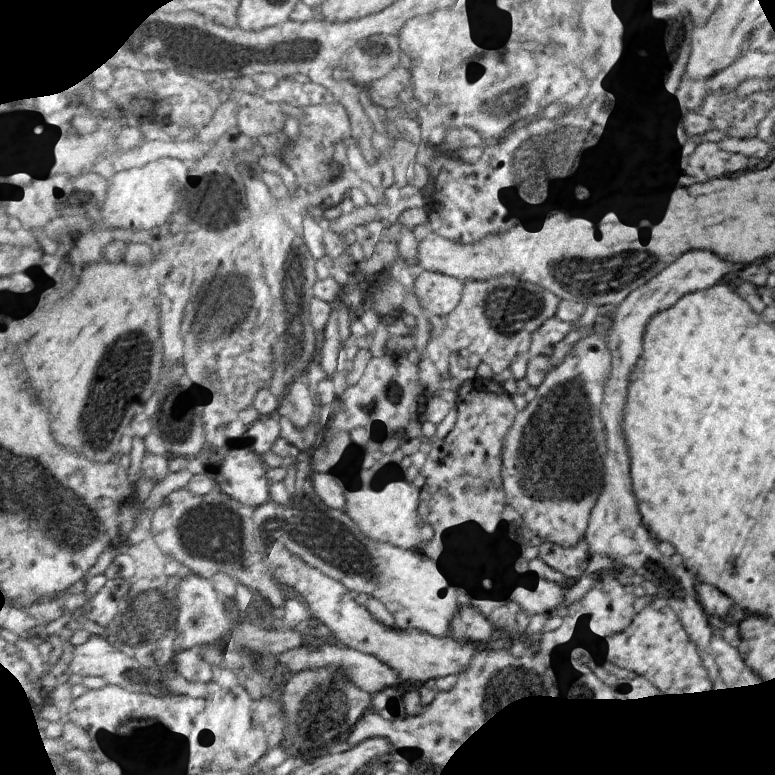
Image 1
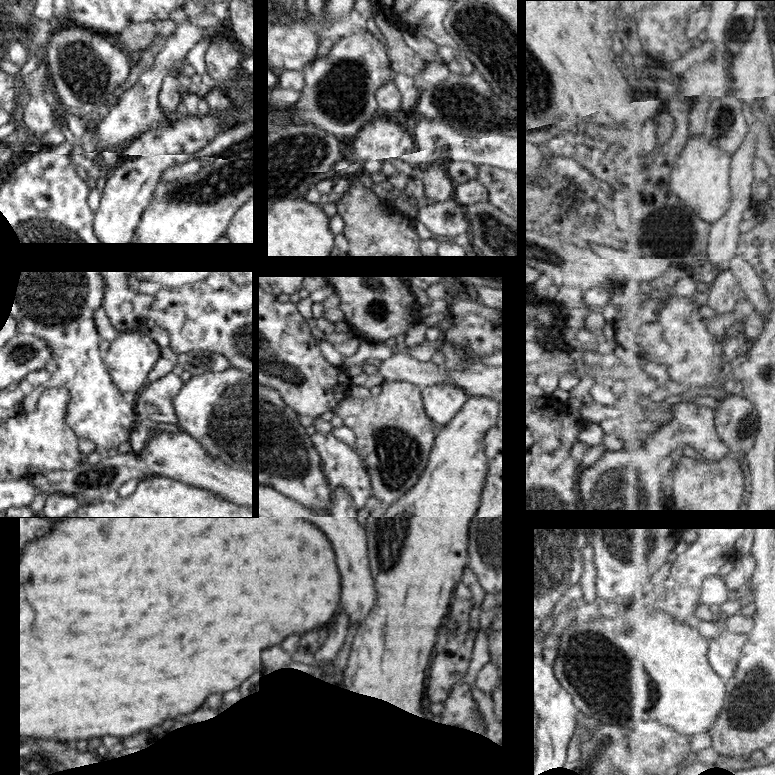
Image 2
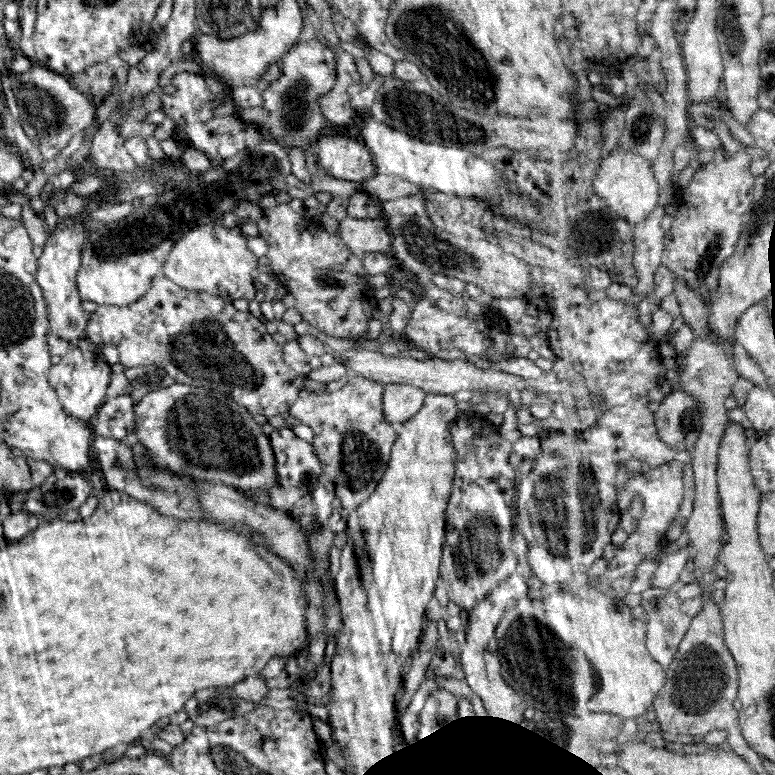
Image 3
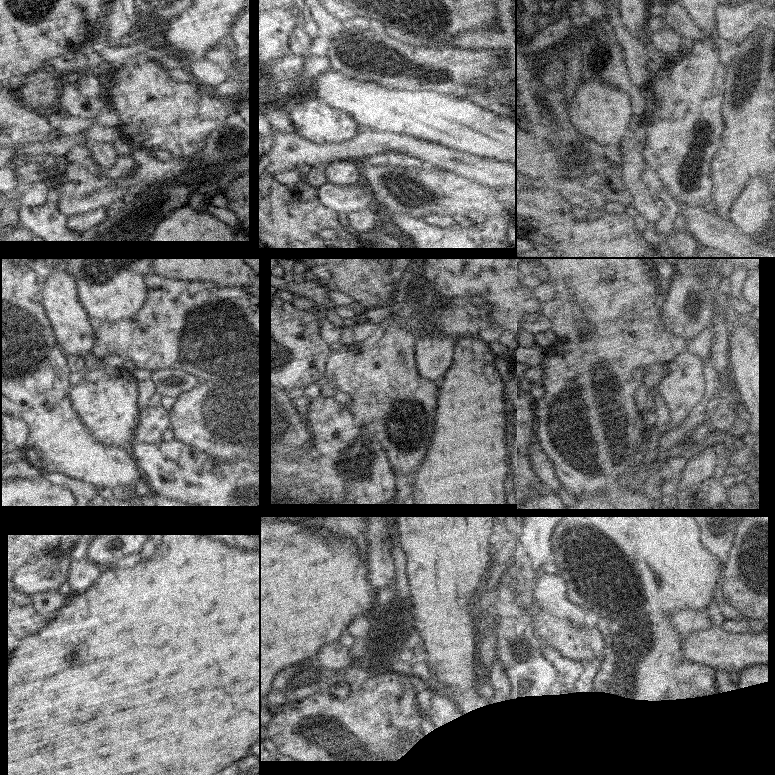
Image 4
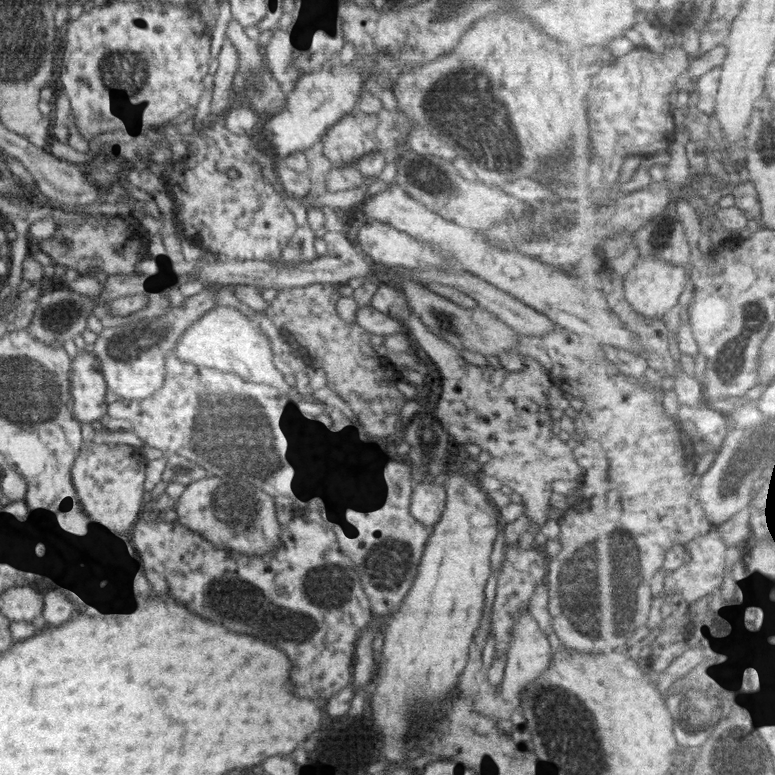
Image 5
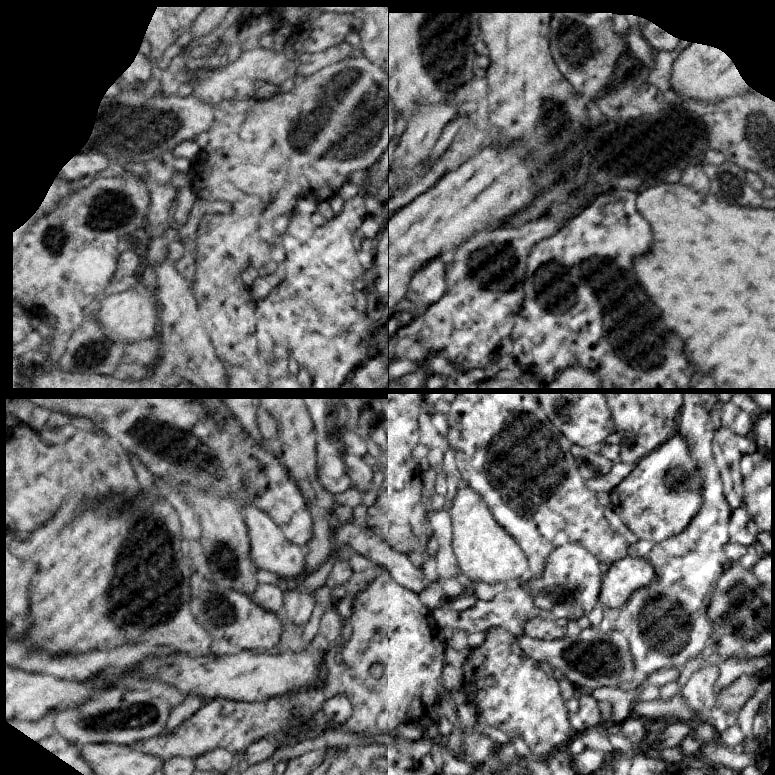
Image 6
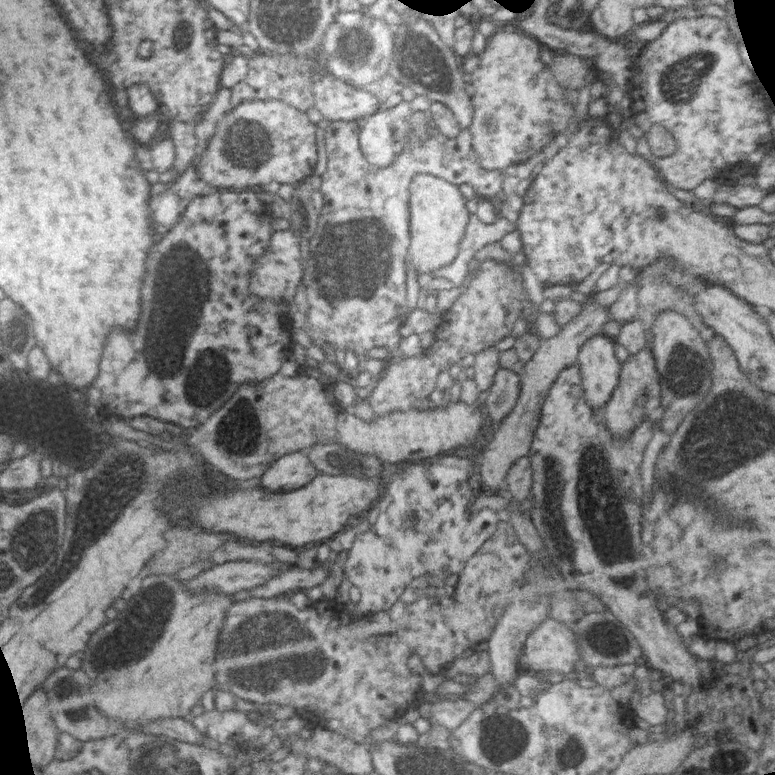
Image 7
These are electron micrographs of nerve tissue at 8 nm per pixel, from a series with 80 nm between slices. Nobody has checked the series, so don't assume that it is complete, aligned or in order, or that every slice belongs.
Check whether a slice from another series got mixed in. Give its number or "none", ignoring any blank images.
none

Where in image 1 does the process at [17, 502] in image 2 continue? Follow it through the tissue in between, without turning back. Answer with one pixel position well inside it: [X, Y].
[740, 679]

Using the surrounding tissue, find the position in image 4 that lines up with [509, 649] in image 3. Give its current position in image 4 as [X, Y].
[570, 568]

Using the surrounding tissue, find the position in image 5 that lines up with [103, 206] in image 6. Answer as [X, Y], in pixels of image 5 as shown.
[737, 368]

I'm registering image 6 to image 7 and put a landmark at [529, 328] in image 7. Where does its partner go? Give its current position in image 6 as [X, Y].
[358, 535]

